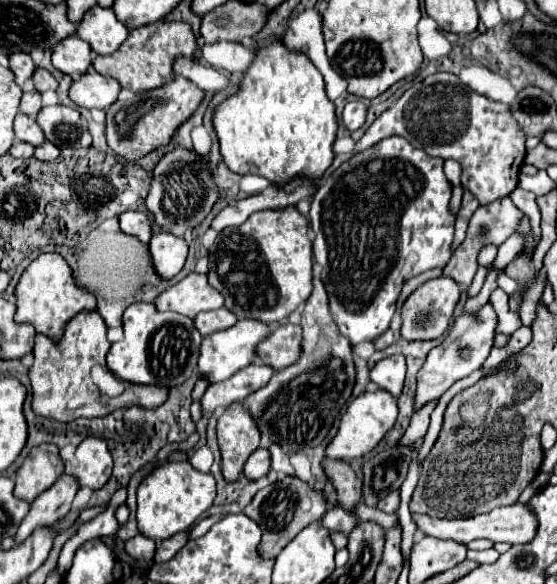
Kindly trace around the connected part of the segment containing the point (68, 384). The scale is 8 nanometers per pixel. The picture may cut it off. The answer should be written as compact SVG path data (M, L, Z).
M82 311L78 313L64 331L60 343L44 335L36 335L34 345L34 365L30 367L30 383L32 383L32 411L36 415L56 419L56 421L74 421L78 417L106 417L122 407L144 407L154 409L160 407L168 399L168 389L164 387L136 387L132 383L124 383L126 391L114 399L102 395L98 387L90 379L90 369L96 363L104 363L106 353L110 349L110 341L106 339L106 327L100 319L98 311Z

